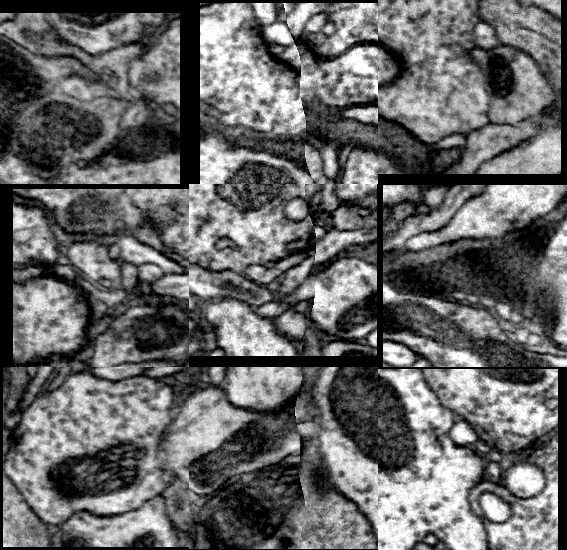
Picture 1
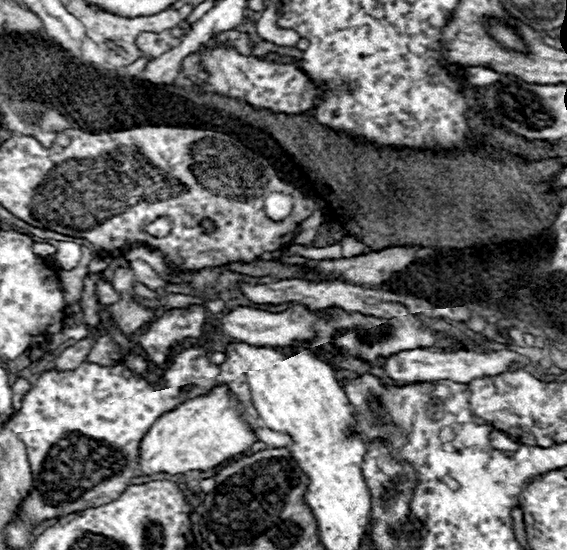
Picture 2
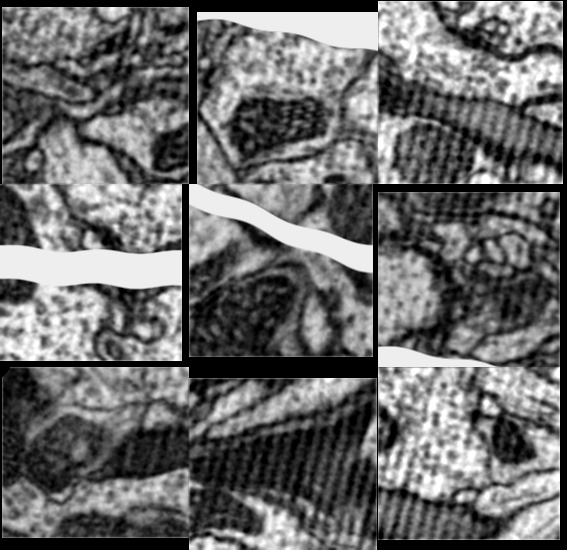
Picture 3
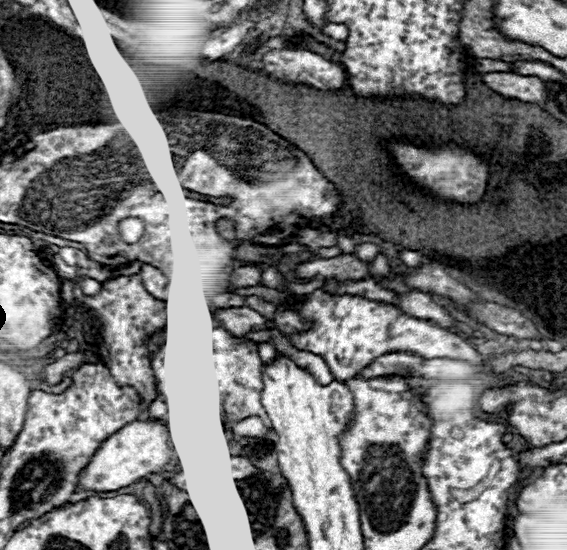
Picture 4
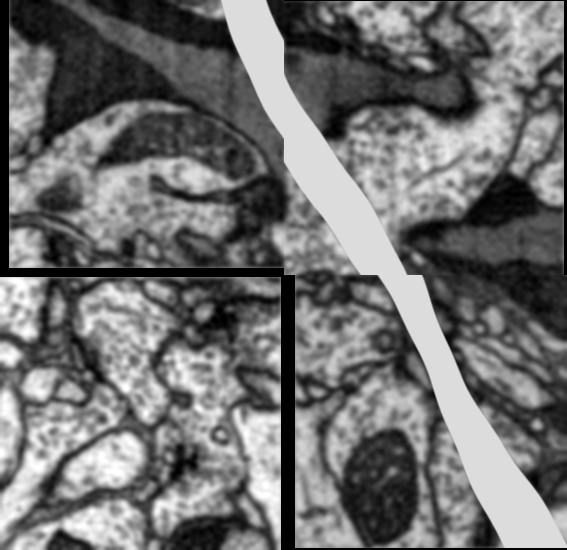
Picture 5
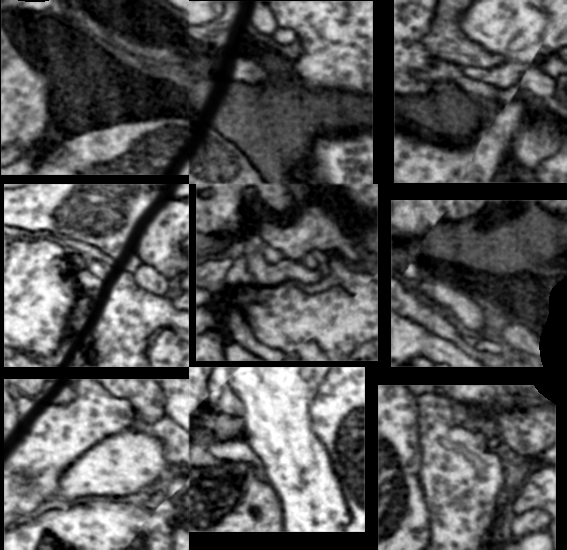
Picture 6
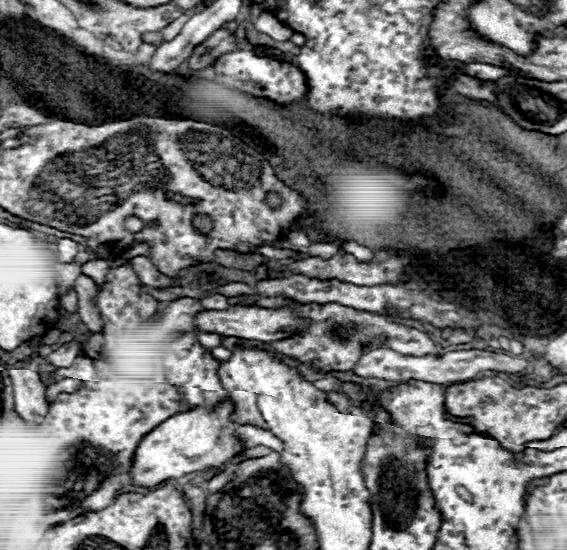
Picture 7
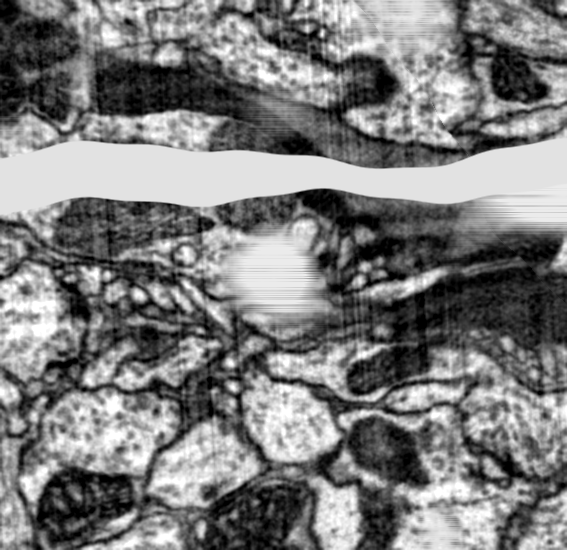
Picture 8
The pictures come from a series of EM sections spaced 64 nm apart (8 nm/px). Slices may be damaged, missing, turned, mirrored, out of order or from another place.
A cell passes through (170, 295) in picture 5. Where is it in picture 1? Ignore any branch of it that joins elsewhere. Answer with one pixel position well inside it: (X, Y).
(148, 272)

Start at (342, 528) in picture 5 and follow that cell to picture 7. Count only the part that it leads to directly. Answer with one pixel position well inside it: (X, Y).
(325, 429)

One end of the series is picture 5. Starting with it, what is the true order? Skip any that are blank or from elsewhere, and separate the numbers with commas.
5, 6, 4, 7, 2, 8, 3, 1

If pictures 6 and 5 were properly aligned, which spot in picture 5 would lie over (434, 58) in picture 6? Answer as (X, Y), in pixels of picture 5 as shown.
(446, 50)

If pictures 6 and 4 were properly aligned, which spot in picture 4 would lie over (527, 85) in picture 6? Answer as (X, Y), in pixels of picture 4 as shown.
(529, 95)

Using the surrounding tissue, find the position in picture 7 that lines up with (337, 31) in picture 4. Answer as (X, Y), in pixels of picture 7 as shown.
(296, 36)

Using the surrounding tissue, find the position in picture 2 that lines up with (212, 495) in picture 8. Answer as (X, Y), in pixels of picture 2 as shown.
(214, 460)

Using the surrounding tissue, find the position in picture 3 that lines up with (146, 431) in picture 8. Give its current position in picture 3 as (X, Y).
(329, 69)

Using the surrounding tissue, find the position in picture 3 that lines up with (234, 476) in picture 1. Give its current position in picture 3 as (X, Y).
(225, 288)

